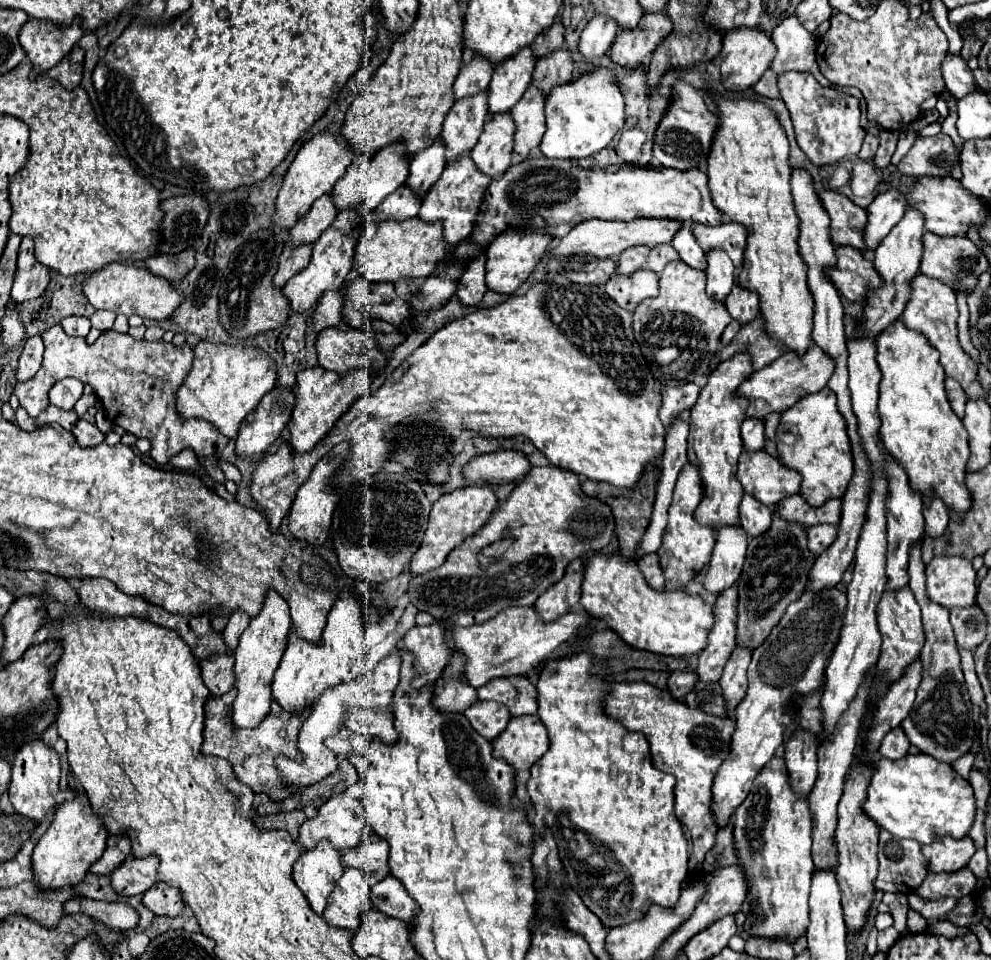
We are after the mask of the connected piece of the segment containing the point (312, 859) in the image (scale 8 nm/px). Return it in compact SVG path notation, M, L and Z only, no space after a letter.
M319 841L315 849L305 851L293 865L293 881L307 897L311 909L321 915L331 889L343 875L341 853L329 843Z

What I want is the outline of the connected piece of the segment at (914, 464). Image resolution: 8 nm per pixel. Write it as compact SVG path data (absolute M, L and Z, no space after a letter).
M901 321L891 323L877 337L877 363L883 373L879 385L881 439L887 453L897 459L909 475L911 489L921 497L927 493L935 495L923 499L923 517L925 535L937 539L949 525L947 509L957 513L967 513L967 509L971 509L971 491L965 487L969 461L967 431L947 401L943 389L945 373L939 365L939 353L921 333L907 329Z

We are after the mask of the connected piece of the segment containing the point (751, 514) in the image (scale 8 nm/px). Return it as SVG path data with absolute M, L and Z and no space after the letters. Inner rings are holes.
M739 353L727 361L721 361L711 373L707 385L701 389L697 403L689 411L689 449L687 457L701 471L703 479L703 499L695 509L695 517L703 525L721 527L735 525L741 521L747 535L761 535L771 525L771 507L759 505L755 497L743 495L743 487L735 481L735 465L743 451L743 439L739 437L739 425L747 417L747 401L737 395L737 389L753 373L753 361L749 353ZM743 497L743 501L741 501ZM741 501L741 503L739 503ZM739 507L739 511L737 511Z

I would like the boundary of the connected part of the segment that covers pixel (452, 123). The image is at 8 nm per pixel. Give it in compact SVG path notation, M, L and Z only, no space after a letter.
M487 89L483 93L477 93L477 97L463 97L463 101L455 101L451 111L445 117L441 137L447 145L447 161L459 157L465 151L471 151L483 131L483 123L487 119Z

